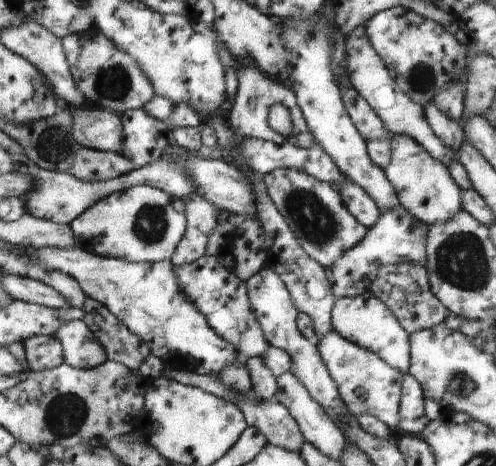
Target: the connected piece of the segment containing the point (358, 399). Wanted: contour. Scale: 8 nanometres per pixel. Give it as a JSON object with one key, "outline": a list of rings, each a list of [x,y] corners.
{"outline":[[[333,329],[315,343],[318,344],[323,362],[330,372],[331,378],[335,380],[336,387],[349,413],[356,418],[360,414],[370,414],[396,431],[401,418],[399,403],[401,402],[404,373],[380,359],[379,355],[368,348],[360,347],[359,344],[344,339],[344,336]]]}

